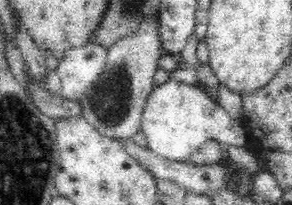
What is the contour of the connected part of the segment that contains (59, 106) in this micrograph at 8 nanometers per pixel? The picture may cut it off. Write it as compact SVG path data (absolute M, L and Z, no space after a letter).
M29 72L26 73L28 83L32 88L34 104L40 109L41 113L51 119L61 119L61 117L81 117L81 109L78 101L61 99L56 95L51 95L36 83L32 83Z

